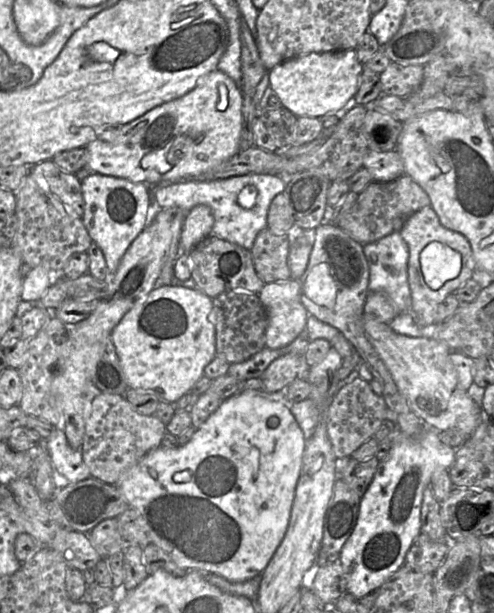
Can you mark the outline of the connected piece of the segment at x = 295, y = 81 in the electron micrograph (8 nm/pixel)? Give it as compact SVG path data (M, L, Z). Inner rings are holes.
M356 49L309 53L286 60L269 71L269 86L282 106L297 117L319 118L353 104L364 64Z

